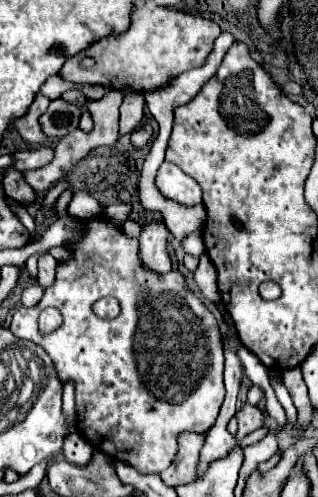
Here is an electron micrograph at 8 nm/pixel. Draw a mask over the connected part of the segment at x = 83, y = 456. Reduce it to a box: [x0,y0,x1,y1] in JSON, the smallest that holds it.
[64,432,94,466]

